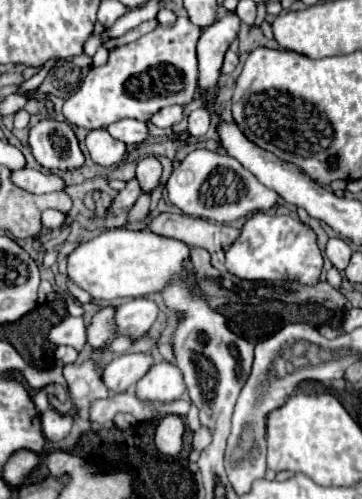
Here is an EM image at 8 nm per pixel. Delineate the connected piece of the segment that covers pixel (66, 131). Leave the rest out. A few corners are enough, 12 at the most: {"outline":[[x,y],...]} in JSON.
{"outline":[[44,118],[30,128],[34,158],[46,168],[84,164],[68,122]]}

